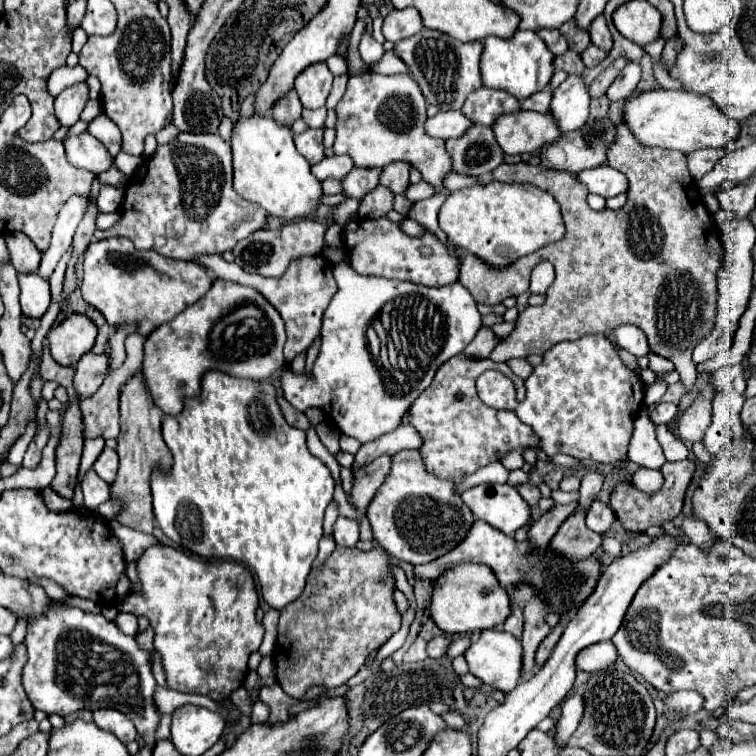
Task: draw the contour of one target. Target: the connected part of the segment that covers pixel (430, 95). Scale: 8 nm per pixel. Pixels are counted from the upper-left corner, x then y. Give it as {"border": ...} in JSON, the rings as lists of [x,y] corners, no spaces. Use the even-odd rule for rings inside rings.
{"border":[[[423,28],[419,34],[397,42],[393,52],[407,62],[407,68],[419,84],[427,104],[433,104],[439,110],[461,110],[465,98],[483,86],[479,74],[479,60],[483,52],[481,42],[459,42],[443,32]]]}

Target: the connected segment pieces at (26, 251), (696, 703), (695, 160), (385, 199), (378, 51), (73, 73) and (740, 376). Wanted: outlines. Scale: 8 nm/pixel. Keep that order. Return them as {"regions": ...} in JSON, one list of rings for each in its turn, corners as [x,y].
{"regions":[[[[7,234],[7,246],[11,252],[11,262],[19,274],[37,272],[41,252],[25,234]]],[[[673,692],[667,698],[671,714],[695,714],[703,708],[703,696],[697,692]]],[[[697,150],[697,152],[691,152],[687,156],[687,164],[689,164],[689,172],[695,180],[699,180],[703,174],[707,174],[713,164],[725,156],[727,150]]],[[[385,186],[373,188],[369,194],[361,198],[359,204],[359,218],[379,218],[385,216],[393,206],[393,194]]],[[[365,30],[363,36],[361,36],[361,44],[359,44],[359,52],[361,52],[361,58],[367,66],[373,66],[375,62],[381,60],[383,56],[383,46],[379,42],[375,42],[375,38]]],[[[63,66],[59,70],[53,70],[53,74],[49,76],[49,82],[47,82],[47,88],[49,88],[49,94],[51,96],[57,96],[59,92],[63,92],[67,86],[75,84],[75,82],[81,82],[87,78],[87,72],[85,68],[81,66],[75,66],[75,68],[69,68],[69,66]]],[[[733,364],[715,372],[715,388],[719,390],[745,392],[745,386],[747,386],[747,380],[745,380],[745,370],[741,364]]]]}

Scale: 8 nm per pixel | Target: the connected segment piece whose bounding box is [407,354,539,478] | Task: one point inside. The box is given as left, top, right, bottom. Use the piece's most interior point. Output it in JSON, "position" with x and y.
{"position":[461,434]}

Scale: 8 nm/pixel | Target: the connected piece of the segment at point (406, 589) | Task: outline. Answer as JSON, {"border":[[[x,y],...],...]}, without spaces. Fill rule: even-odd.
{"border":[[[390,562],[390,567],[391,567],[392,573],[395,576],[396,587],[399,590],[401,590],[404,593],[404,595],[408,598],[410,608],[416,611],[417,604],[413,593],[414,592],[413,586],[409,584],[404,571],[399,566],[395,566]]]}

